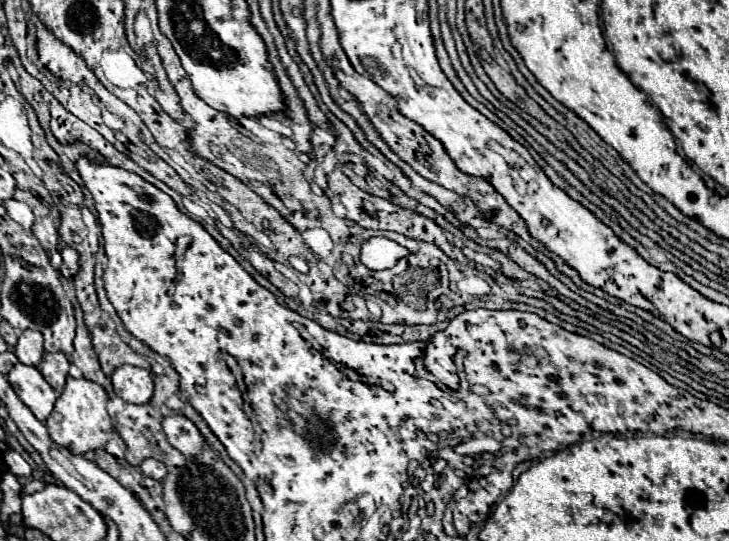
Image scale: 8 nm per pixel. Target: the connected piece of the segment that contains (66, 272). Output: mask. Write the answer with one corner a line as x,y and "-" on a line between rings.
63,246
61,250
61,256
63,256
63,264
61,264
61,274
67,278
67,280
71,280
77,272
79,272
79,252
75,250
75,248
71,248
71,246

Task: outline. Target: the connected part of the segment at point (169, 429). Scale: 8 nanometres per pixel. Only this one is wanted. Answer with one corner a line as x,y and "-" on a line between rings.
183,414
167,416
163,420
163,432
173,448
177,448
185,456
199,456
205,444
205,438
197,430
197,426
185,418

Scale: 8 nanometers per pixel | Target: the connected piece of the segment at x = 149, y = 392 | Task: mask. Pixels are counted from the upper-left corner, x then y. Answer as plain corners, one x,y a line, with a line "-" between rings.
119,366
111,376
115,394
129,404
145,404
153,396
153,376
145,368

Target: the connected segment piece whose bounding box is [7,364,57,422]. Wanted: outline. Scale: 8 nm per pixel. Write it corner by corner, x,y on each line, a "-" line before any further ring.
15,364
7,374
9,384
17,390
17,396
27,404
39,422
45,422
57,400
55,390
45,382
41,372
35,366

